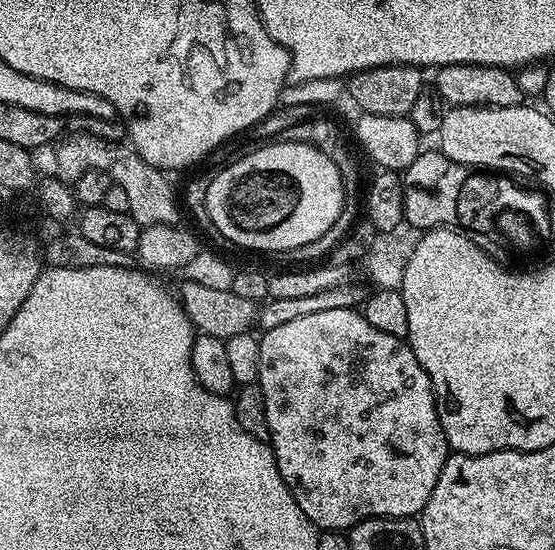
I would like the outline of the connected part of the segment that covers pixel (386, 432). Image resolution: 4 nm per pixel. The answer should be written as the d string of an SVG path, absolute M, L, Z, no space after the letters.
M340 307L339 309L323 309L319 313L307 313L307 317L298 317L296 321L286 321L284 325L278 325L276 329L264 332L260 336L261 344L259 345L259 373L257 374L257 383L263 389L263 397L265 398L265 408L267 409L267 425L269 426L268 442L273 449L273 455L277 459L279 465L279 473L283 477L283 481L293 490L295 501L299 505L299 509L303 509L306 517L313 522L314 527L327 531L344 532L346 529L351 529L355 524L361 523L364 519L380 517L410 517L420 516L421 511L427 505L427 497L431 497L431 489L435 489L435 481L439 481L439 473L443 473L443 465L445 460L451 454L449 442L445 439L445 434L441 428L441 422L437 416L437 396L433 393L433 386L427 377L427 373L423 369L423 365L419 365L419 361L415 357L415 353L409 347L405 339L399 337L391 337L391 333L379 333L379 329L375 329L365 320L364 314L360 310L351 307Z

